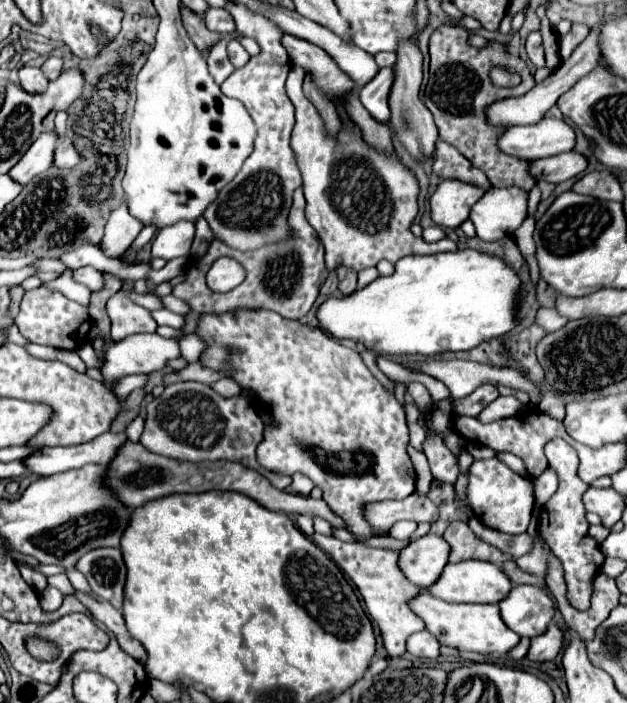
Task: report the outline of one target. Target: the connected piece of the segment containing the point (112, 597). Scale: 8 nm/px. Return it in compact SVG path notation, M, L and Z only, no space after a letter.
M102 547L80 557L78 569L90 583L90 589L116 609L122 607L122 591L126 581L126 567L120 549Z

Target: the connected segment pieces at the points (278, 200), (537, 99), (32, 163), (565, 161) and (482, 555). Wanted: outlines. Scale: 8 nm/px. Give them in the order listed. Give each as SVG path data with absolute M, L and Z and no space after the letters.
M230 5L228 11L236 21L238 31L258 41L260 53L250 57L250 61L244 67L236 69L222 83L222 93L244 103L258 127L258 137L254 141L254 153L246 159L244 167L232 179L232 183L228 183L224 191L220 191L218 199L206 209L204 219L208 221L214 239L220 239L222 243L238 251L254 251L264 245L292 239L288 237L292 193L296 187L302 185L300 171L290 149L294 107L284 91L284 83L292 63L288 59L288 51L284 51L284 45L280 43L282 33L276 25L240 5Z
M600 23L592 27L590 35L572 51L572 55L568 59L562 59L562 65L558 65L544 81L536 83L526 95L512 97L512 99L500 99L500 101L494 101L492 105L488 105L484 109L484 115L488 117L488 125L492 125L492 127L508 127L508 125L532 125L532 123L538 123L544 117L544 113L556 103L556 99L564 91L568 91L580 77L590 73L600 63L598 33L600 33Z
M48 131L44 135L40 135L32 147L28 149L28 153L24 153L24 157L8 171L8 177L16 183L20 183L22 187L26 187L36 175L44 173L50 165L52 165L52 155L54 155L54 147L56 147L56 133Z
M574 151L552 155L546 159L536 159L530 163L530 175L536 181L546 181L554 185L580 175L584 169L586 169L586 157Z
M454 521L448 525L446 533L442 535L444 541L450 545L450 563L460 563L466 559L480 559L494 565L504 563L510 555L504 555L496 547L480 541L464 521Z

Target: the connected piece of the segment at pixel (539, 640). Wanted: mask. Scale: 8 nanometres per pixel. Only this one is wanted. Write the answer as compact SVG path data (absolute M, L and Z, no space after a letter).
M550 623L548 631L544 635L538 635L530 641L530 649L528 649L528 659L530 661L552 661L560 649L562 649L562 643L564 643L564 633L560 631L558 625Z

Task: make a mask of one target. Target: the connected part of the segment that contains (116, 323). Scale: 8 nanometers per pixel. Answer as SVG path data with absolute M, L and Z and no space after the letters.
M122 293L110 297L110 319L112 319L112 339L120 341L132 333L154 333L156 321L146 317L146 309L132 303Z

